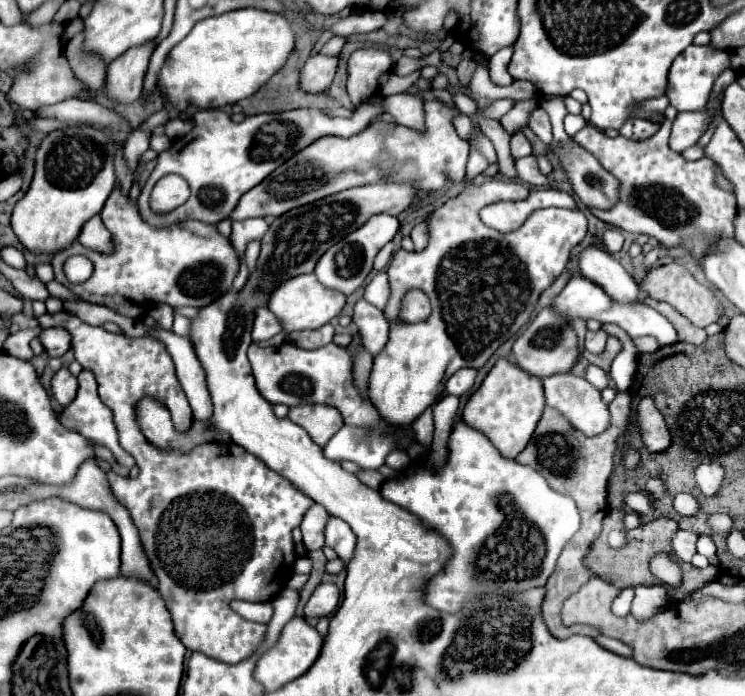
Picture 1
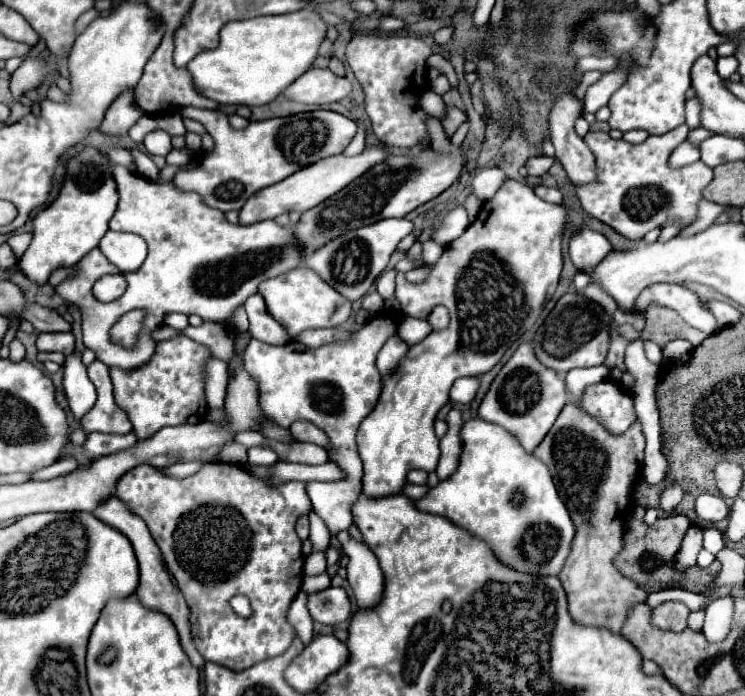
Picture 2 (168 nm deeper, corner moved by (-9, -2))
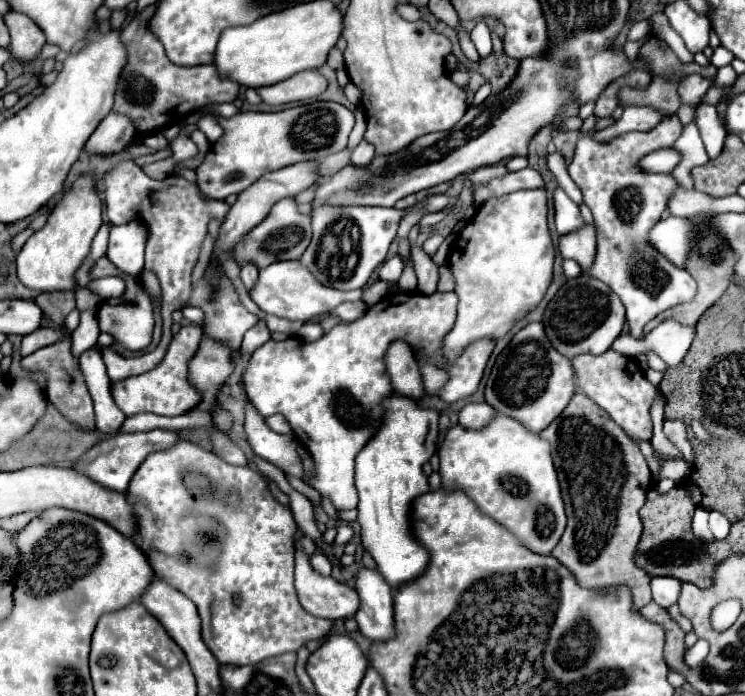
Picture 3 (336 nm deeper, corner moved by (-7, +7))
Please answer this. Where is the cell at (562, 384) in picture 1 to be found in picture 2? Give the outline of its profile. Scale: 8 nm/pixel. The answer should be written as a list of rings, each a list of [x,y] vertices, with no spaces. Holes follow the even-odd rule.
[[[613,379],[589,385],[583,393],[581,409],[593,419],[601,419],[603,425],[615,433],[625,433],[637,421],[633,395]]]

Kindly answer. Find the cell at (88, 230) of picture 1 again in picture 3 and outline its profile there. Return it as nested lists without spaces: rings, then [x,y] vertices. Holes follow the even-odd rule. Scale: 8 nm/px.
[[[129,222],[125,226],[109,224],[109,260],[129,274],[143,270],[143,252],[147,240],[147,228],[143,222]]]

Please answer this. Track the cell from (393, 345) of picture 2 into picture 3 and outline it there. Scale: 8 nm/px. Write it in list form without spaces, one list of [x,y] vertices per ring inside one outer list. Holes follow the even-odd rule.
[[[393,340],[389,344],[385,352],[385,366],[395,392],[415,396],[415,400],[419,400],[425,394],[423,382],[419,380],[419,368],[413,350],[405,340]]]

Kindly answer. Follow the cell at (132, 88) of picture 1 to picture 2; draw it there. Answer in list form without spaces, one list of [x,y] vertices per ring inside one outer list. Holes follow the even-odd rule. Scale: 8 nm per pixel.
[[[133,91],[123,93],[119,99],[113,101],[113,105],[107,109],[107,115],[101,123],[101,133],[111,137],[125,137],[129,129],[141,119],[141,109],[137,109],[133,101]]]

